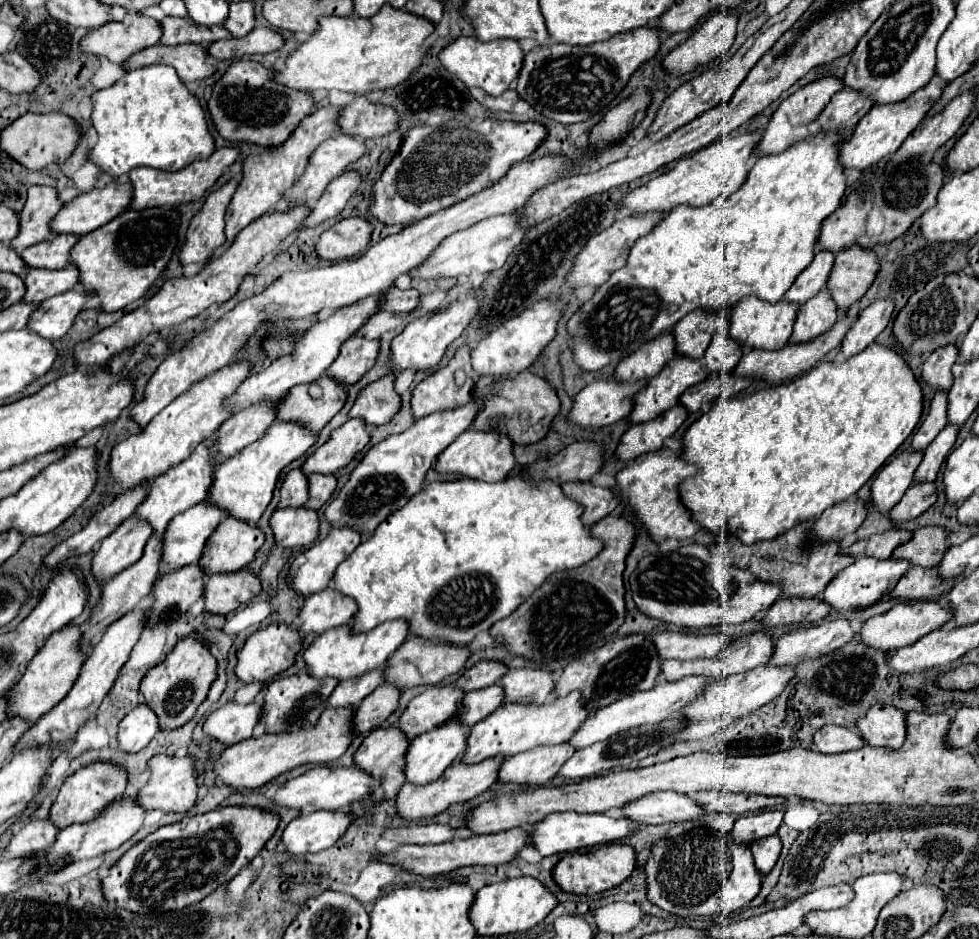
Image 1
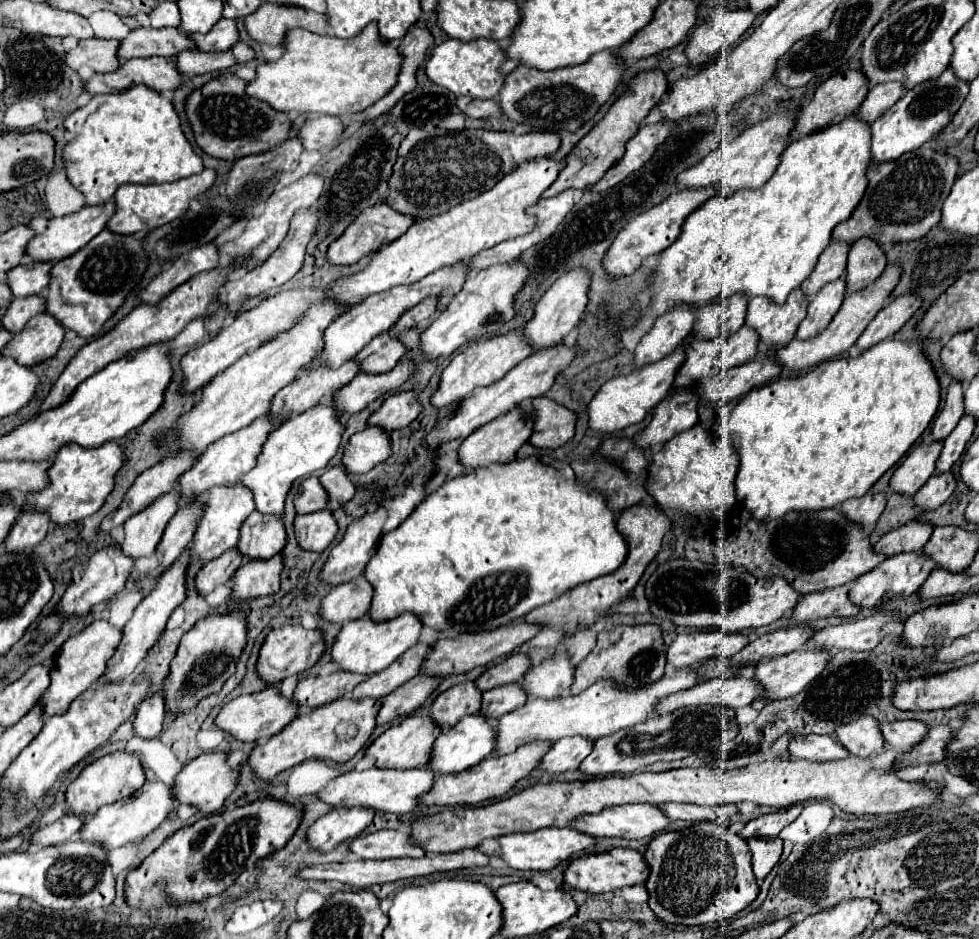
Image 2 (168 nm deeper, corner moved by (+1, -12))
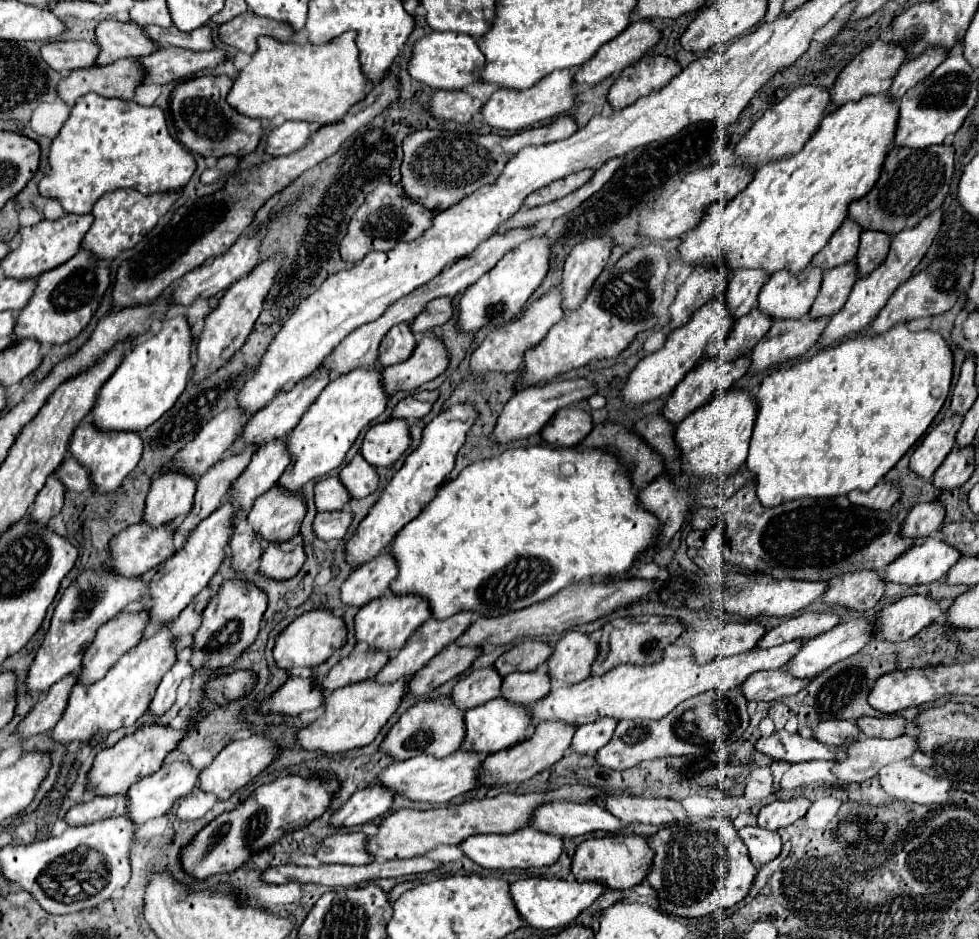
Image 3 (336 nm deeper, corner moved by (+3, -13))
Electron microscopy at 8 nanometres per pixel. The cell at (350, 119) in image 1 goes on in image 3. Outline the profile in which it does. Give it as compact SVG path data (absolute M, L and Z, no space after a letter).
M288 120L282 126L274 128L268 136L268 146L266 152L270 156L286 156L292 154L300 148L306 146L310 140L310 124L308 122L298 122L298 120Z

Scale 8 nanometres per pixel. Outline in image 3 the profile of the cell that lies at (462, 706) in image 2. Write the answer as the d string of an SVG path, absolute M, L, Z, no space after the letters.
M494 668L474 670L470 676L458 680L450 698L460 710L470 710L482 706L484 702L500 696L502 676L494 674Z

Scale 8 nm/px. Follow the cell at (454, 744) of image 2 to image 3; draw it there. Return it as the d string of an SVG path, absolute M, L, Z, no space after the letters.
M494 698L474 710L468 710L464 716L466 736L460 746L464 752L476 752L476 754L494 754L498 750L508 748L510 744L516 744L526 738L526 726L530 726L530 718L526 718L524 706L506 704L504 698Z

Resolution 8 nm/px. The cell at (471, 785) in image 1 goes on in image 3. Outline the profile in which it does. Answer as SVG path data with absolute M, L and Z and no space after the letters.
M542 722L542 726L538 726L538 730L534 730L534 734L528 736L526 740L510 748L504 748L502 752L486 756L482 760L482 768L478 770L478 782L494 786L494 784L520 784L530 780L532 776L550 768L564 756L566 746L570 746L570 738L574 736L574 730L576 726L558 726L558 722Z

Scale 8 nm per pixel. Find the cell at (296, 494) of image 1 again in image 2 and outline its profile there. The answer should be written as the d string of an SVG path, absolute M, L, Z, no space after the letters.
M310 475L302 481L300 493L294 503L296 503L298 515L326 509L328 507L328 491L320 485L320 479L316 475Z

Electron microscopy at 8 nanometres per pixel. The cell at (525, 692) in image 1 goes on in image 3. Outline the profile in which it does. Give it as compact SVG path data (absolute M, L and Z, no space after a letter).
M576 630L566 632L546 660L546 674L562 684L578 684L590 676L594 654L598 654L596 642L586 634Z

